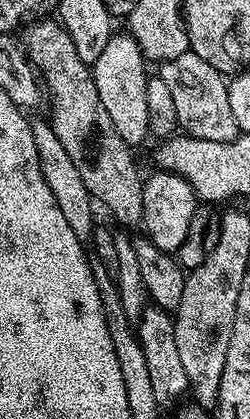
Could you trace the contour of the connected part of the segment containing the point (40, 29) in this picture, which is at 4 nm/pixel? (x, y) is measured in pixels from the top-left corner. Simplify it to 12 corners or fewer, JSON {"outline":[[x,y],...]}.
{"outline":[[50,18],[20,37],[84,188],[137,227],[144,178]]}

